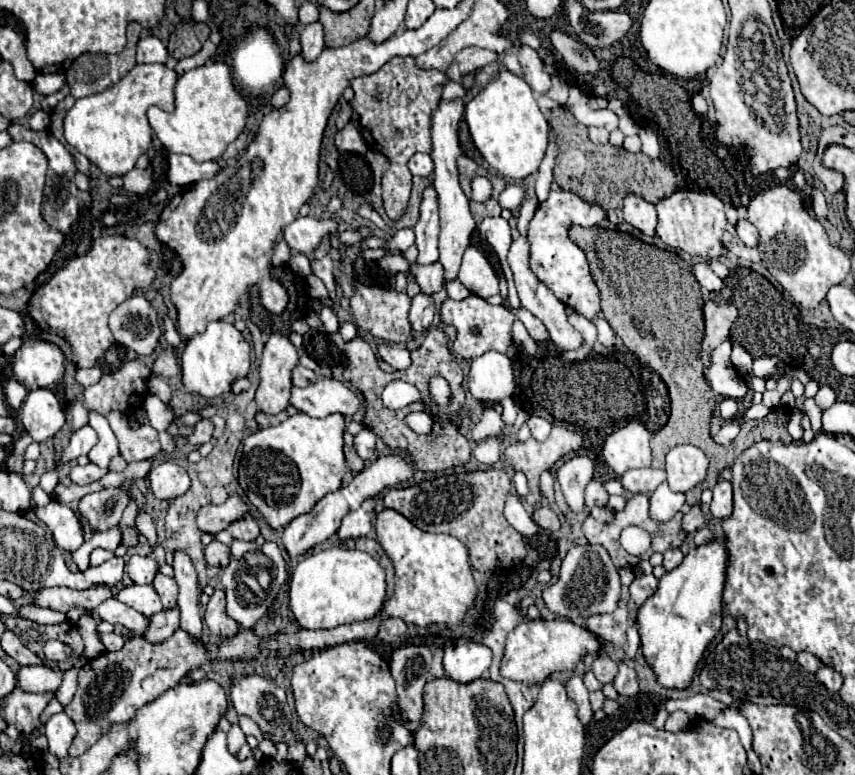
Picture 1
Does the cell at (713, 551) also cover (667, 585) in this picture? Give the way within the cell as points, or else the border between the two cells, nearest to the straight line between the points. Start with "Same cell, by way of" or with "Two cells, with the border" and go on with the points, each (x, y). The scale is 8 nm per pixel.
Same cell, by way of (693, 571)

